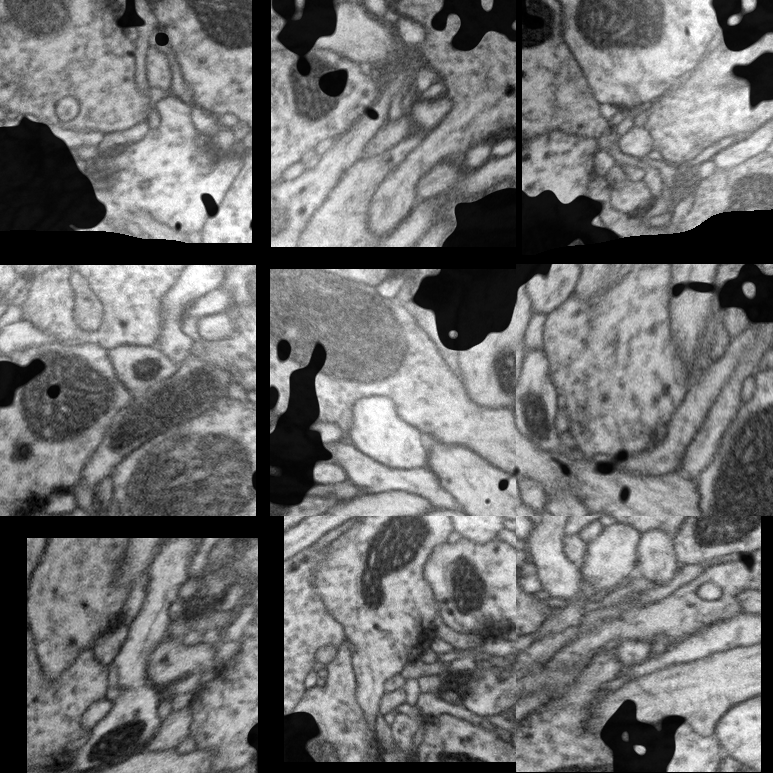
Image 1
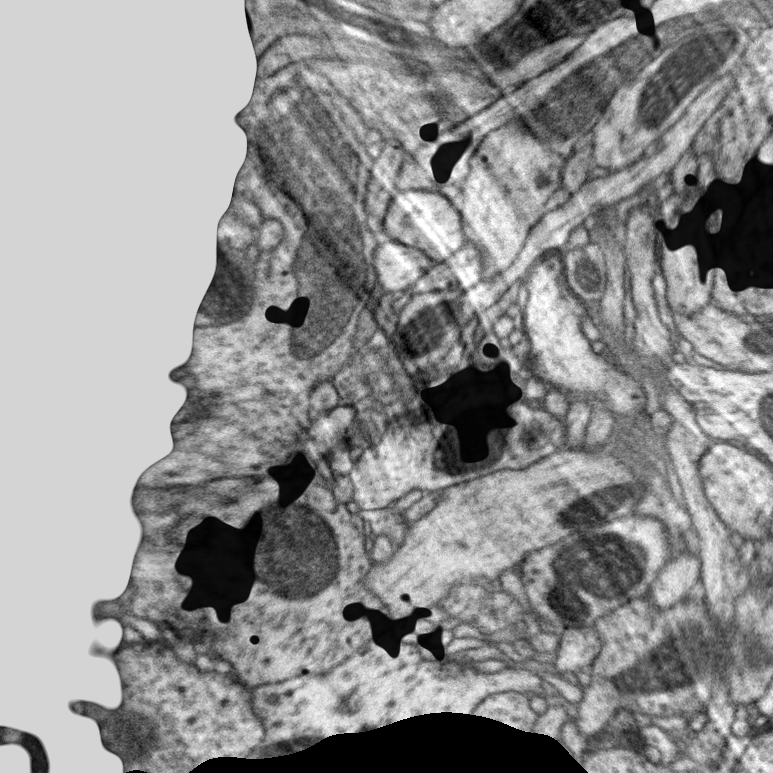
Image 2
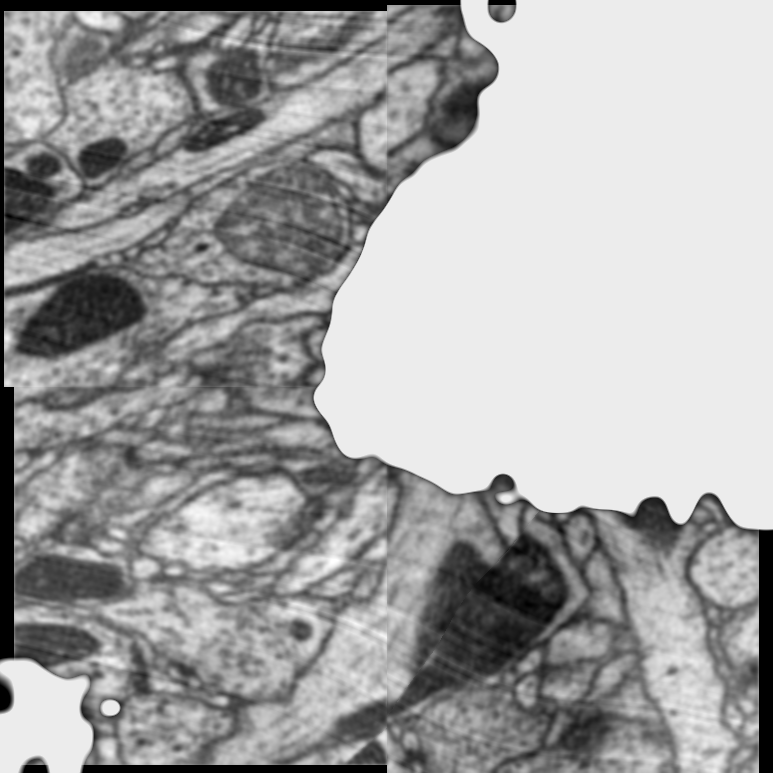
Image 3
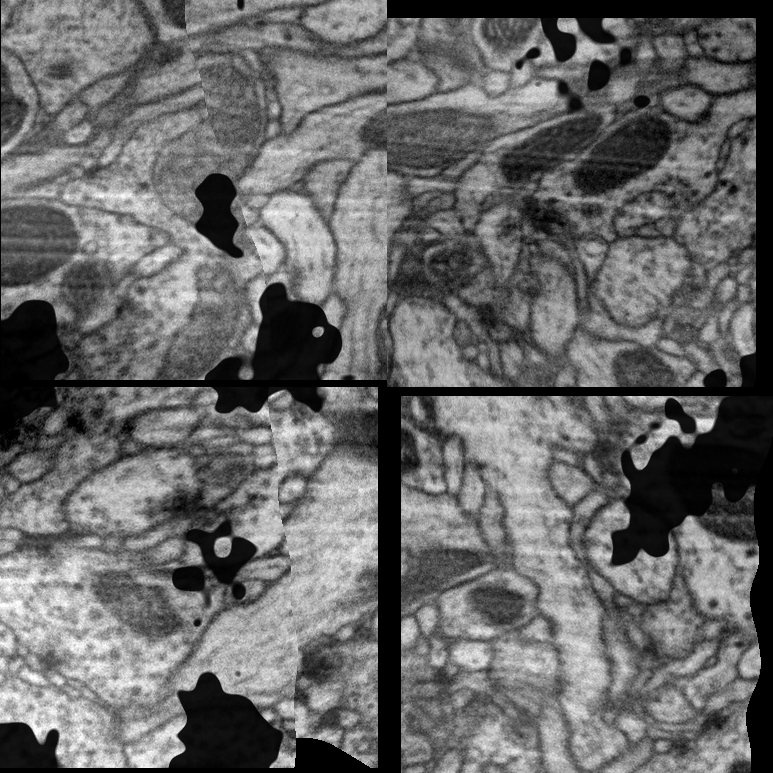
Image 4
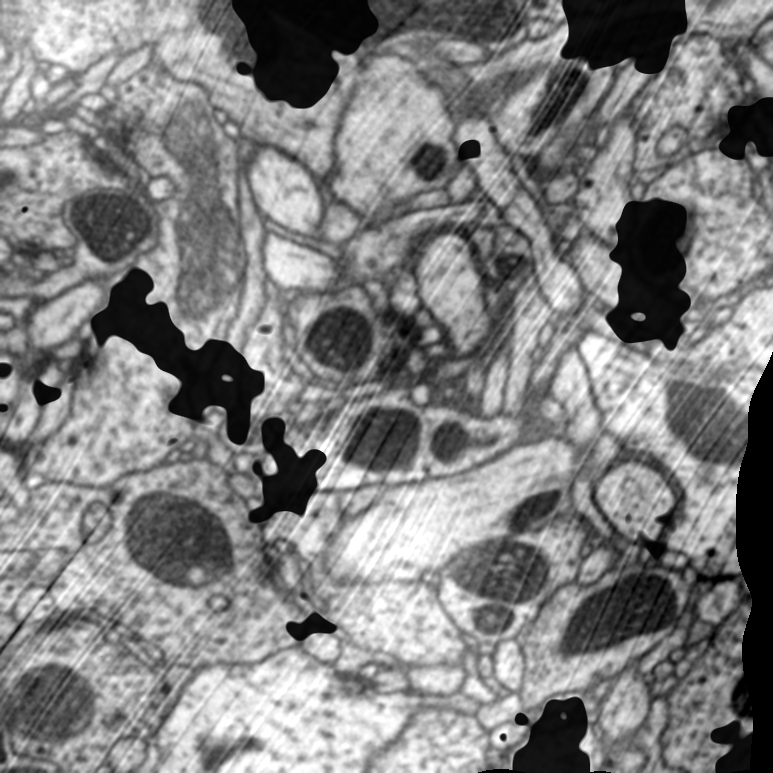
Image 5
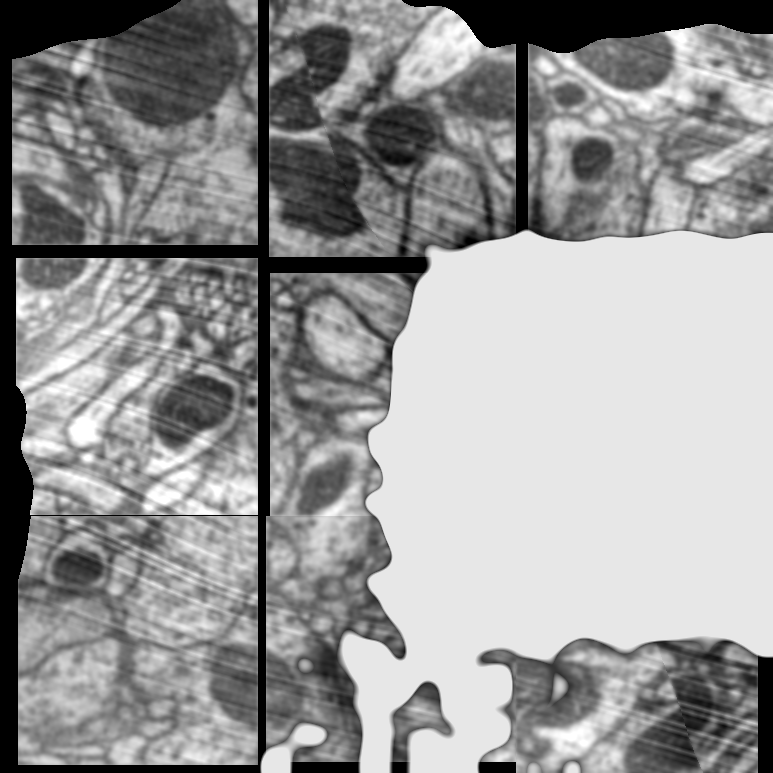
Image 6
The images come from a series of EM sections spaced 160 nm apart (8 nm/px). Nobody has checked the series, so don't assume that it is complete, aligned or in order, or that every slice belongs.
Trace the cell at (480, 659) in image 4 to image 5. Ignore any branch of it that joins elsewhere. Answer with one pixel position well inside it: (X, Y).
(509, 662)

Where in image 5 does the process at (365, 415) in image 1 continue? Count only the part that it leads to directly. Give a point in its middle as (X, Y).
(282, 190)

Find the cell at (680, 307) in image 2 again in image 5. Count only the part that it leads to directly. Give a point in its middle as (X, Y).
(605, 204)

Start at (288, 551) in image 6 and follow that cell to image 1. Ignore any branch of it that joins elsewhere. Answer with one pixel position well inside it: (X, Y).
(56, 36)

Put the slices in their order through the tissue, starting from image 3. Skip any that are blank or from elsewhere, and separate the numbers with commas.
3, 4, 2, 5, 6, 1

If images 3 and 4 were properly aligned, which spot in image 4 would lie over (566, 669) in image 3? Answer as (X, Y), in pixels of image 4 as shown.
(473, 623)

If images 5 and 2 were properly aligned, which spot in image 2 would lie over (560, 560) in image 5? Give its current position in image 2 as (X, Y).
(655, 551)

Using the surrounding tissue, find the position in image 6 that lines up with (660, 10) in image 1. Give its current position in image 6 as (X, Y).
(578, 679)

